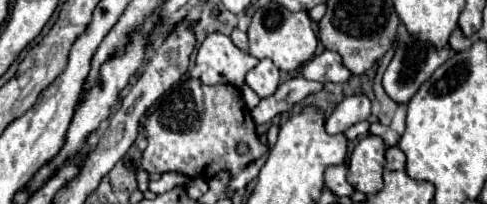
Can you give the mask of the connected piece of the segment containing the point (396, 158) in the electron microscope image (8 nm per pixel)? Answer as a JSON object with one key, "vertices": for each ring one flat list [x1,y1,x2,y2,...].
{"vertices":[[389,147,387,153,385,153,385,167,389,171,403,171,405,169,405,153,399,149,399,147]]}

